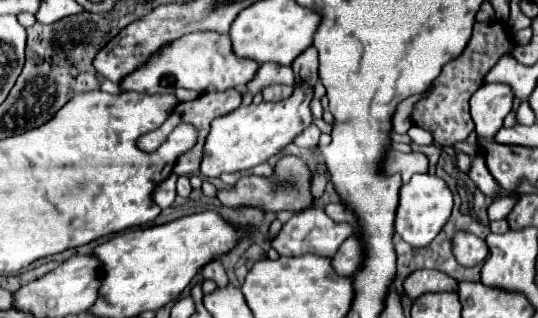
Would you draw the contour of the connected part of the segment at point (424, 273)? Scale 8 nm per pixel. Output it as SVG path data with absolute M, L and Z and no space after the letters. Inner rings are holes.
M417 269L403 281L403 293L417 299L427 291L457 291L457 281L435 269Z

